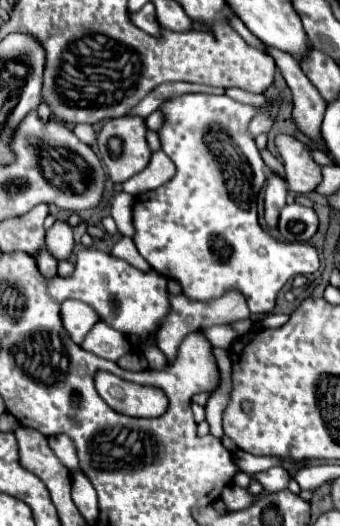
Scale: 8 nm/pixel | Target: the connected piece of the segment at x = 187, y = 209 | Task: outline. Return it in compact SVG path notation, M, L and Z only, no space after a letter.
M185 94L161 106L167 122L159 130L161 150L175 162L177 174L163 186L135 198L133 242L139 254L155 272L181 284L183 296L197 302L211 302L229 290L245 296L251 314L269 314L277 292L297 274L311 274L319 268L319 256L311 244L291 244L271 238L257 222L257 194L265 182L265 162L247 134L247 124L259 112L227 94Z

